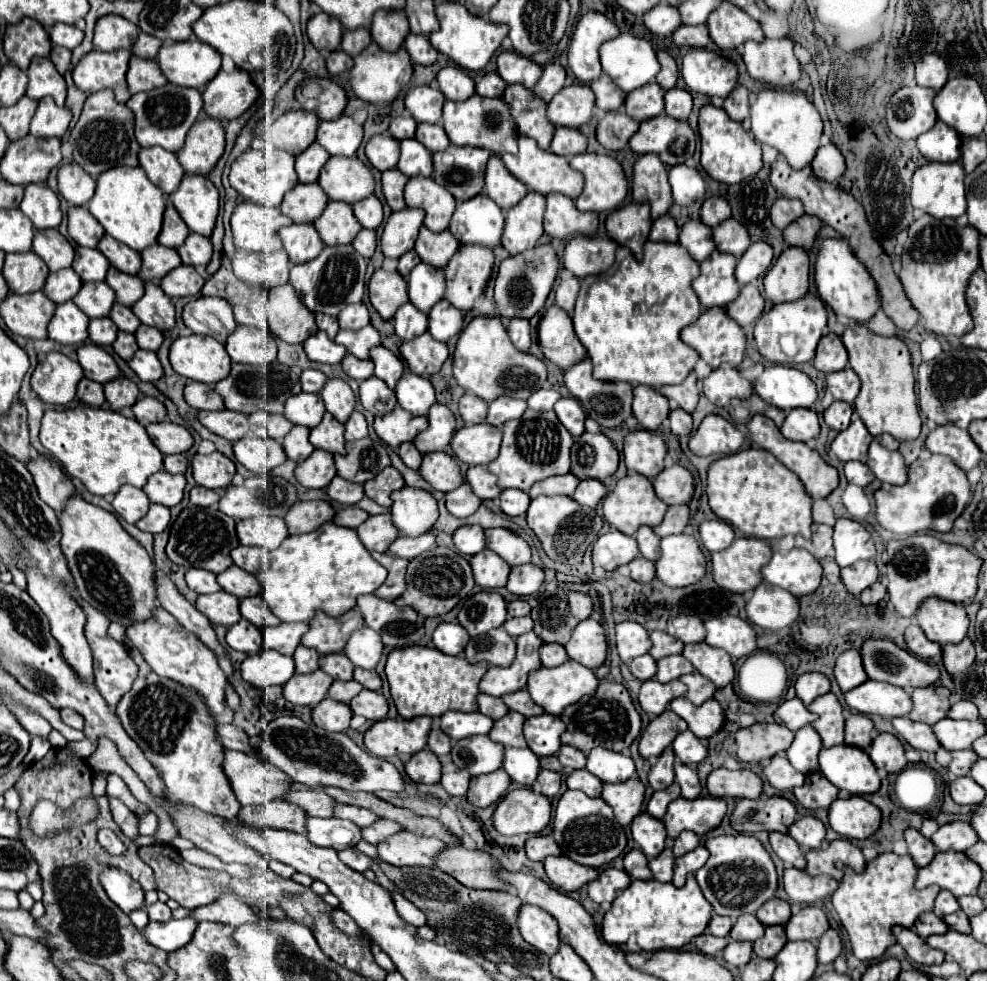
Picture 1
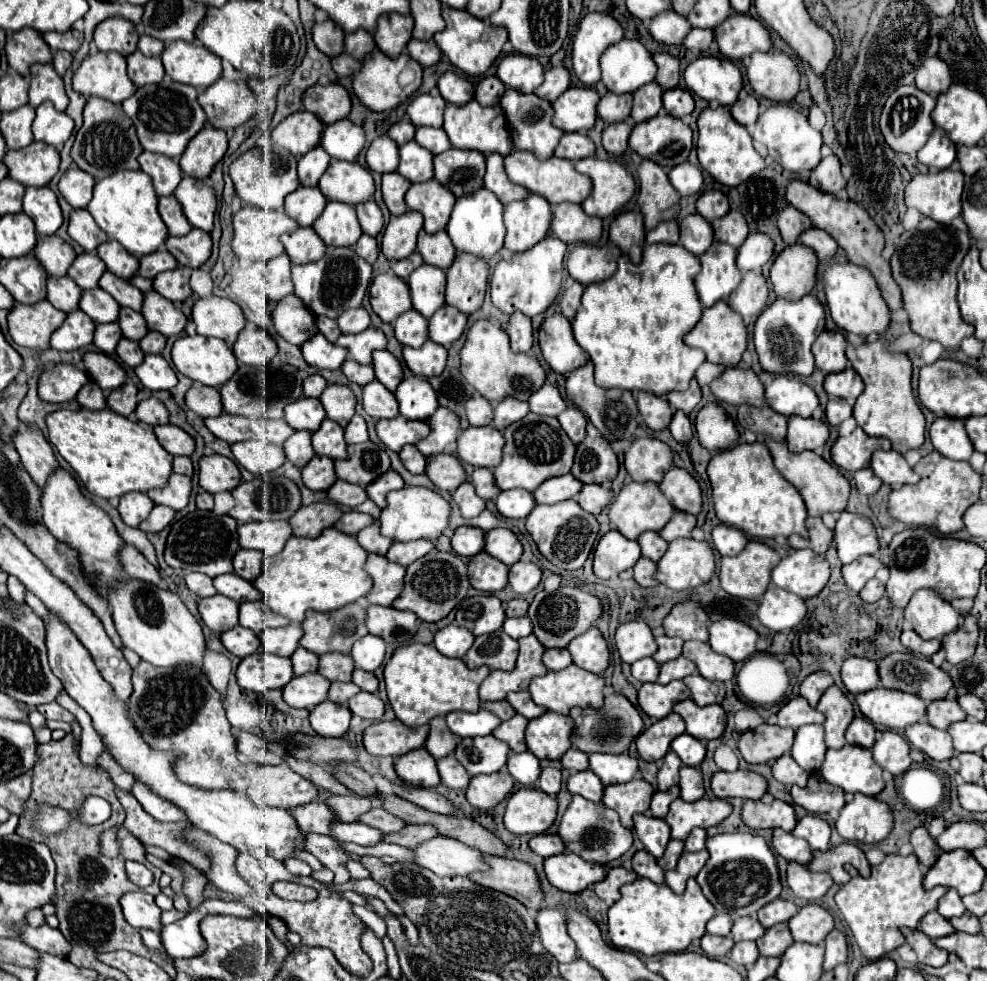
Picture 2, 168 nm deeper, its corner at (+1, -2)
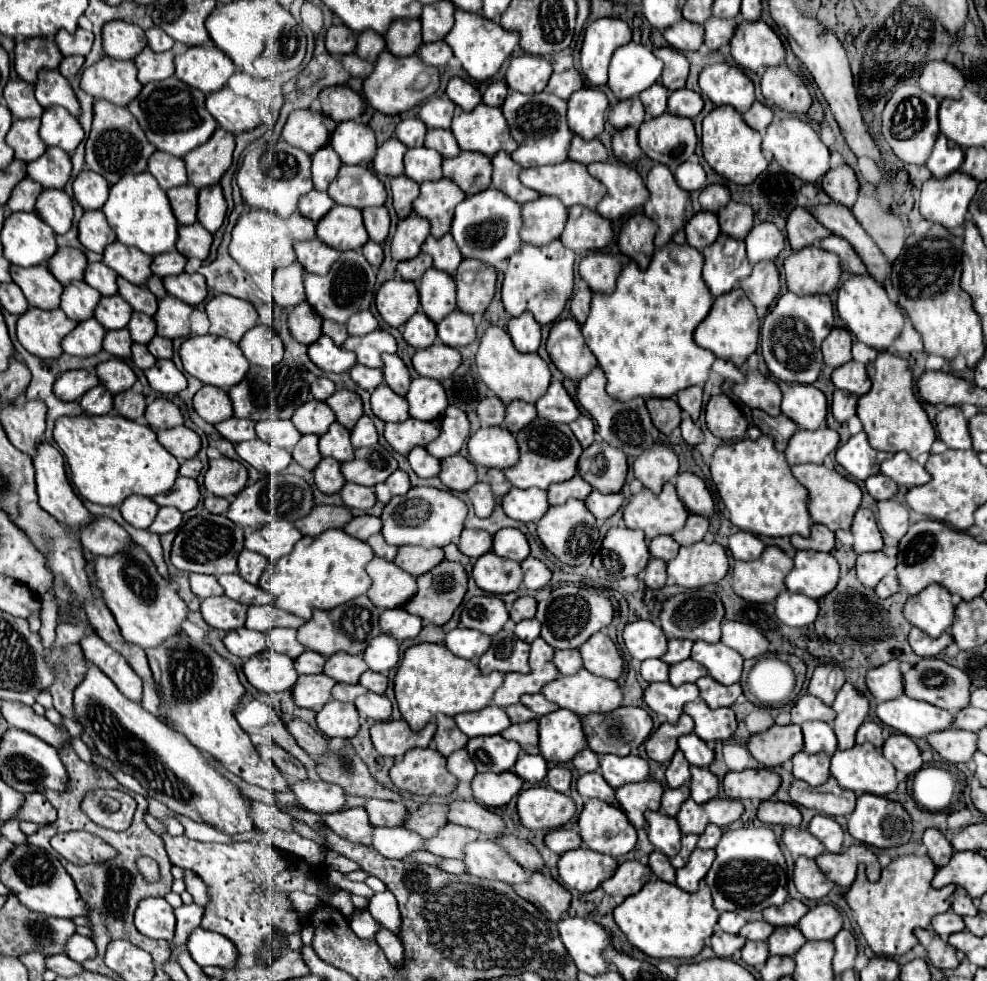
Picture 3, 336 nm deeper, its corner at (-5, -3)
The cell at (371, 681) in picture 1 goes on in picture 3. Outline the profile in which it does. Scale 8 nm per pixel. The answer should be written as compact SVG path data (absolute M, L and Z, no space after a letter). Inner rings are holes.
M366 671L366 673L362 673L360 683L362 683L368 691L372 691L372 693L380 693L380 695L382 695L382 693L386 691L388 679L386 679L382 673L376 673L376 671Z

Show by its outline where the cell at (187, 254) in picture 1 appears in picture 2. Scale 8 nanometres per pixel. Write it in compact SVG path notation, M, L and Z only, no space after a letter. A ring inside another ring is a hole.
M192 228L186 236L170 236L166 240L166 248L182 266L200 268L210 258L212 240L208 232Z

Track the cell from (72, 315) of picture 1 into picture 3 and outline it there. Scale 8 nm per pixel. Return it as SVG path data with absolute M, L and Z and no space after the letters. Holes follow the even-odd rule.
M94 319L80 321L72 333L68 333L62 339L62 349L68 355L78 355L78 357L88 357L96 355L102 349L102 339L106 335L106 329Z

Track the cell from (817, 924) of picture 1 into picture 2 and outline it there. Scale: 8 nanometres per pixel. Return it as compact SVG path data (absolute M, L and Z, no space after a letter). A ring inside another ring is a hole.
M806 904L788 924L796 942L820 944L834 928L834 918L826 908L818 904Z

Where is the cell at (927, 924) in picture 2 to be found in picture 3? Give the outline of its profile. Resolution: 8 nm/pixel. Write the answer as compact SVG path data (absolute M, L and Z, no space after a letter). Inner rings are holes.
M946 911L942 915L936 915L932 917L932 929L942 937L942 939L948 939L952 933L958 933L964 929L964 921L960 915L952 913L952 911Z

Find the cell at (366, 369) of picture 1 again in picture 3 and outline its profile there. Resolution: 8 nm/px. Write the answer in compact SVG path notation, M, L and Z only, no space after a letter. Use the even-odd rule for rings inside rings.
M356 363L350 369L350 377L358 383L358 387L362 387L366 391L374 391L378 385L384 383L384 377L382 377L380 369L370 369L370 367L360 365L360 363Z

